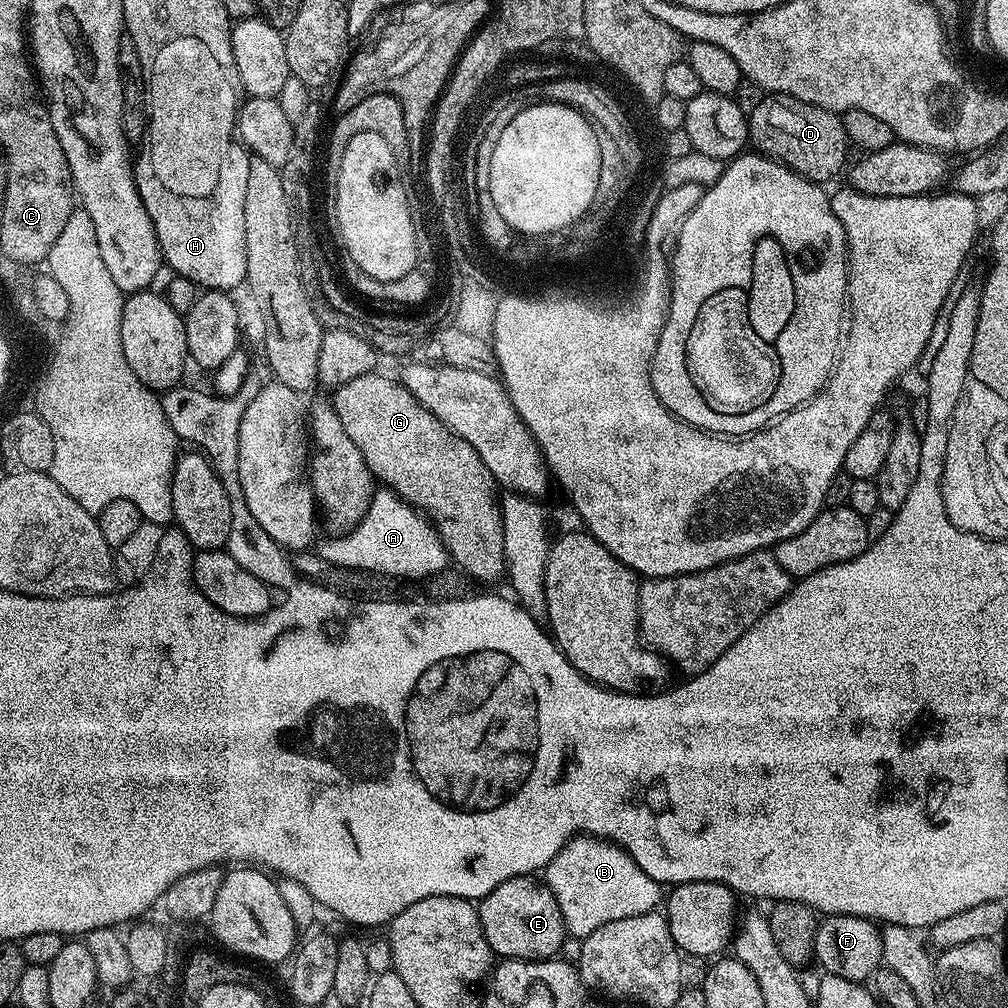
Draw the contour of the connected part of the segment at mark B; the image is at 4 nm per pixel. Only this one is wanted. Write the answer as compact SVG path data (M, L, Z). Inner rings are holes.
M594 836L572 837L543 869L542 876L558 902L558 910L562 910L564 930L569 937L589 936L598 926L606 926L606 922L655 912L662 904L661 884L650 878L620 845Z

